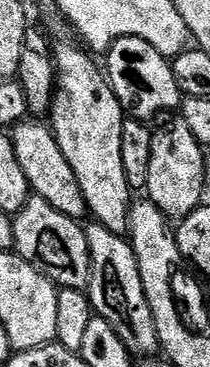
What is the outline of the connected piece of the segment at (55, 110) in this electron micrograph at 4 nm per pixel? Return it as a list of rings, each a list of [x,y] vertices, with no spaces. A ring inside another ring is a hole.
[[[58,42],[52,49],[56,85],[48,125],[54,131],[60,152],[64,152],[64,160],[68,160],[68,168],[72,168],[72,176],[76,176],[76,184],[80,184],[89,217],[113,234],[125,235],[130,220],[132,187],[120,160],[124,111],[105,73],[94,64],[95,59],[74,42]]]

